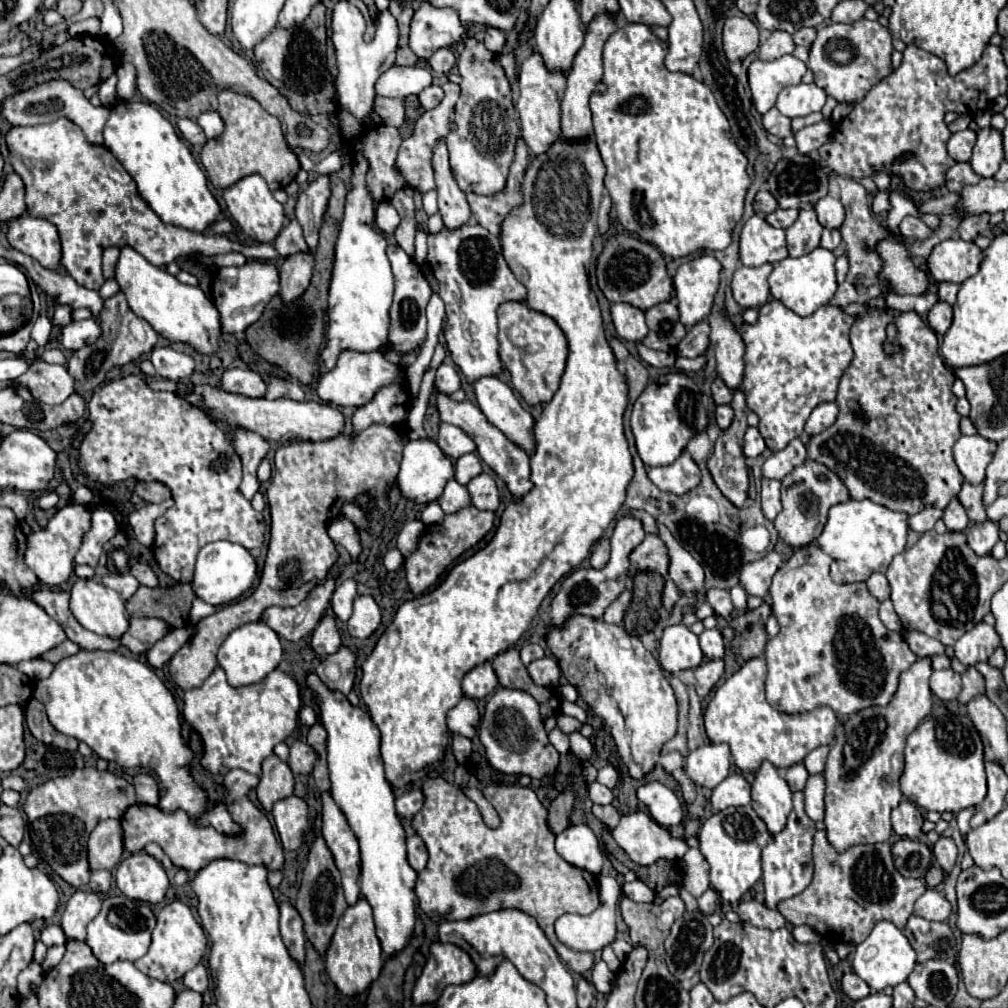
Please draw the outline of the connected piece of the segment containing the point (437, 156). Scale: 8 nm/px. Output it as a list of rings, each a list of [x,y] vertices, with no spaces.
[[[437,139],[431,161],[433,161],[435,183],[437,183],[437,193],[439,193],[439,213],[443,217],[445,227],[455,229],[471,219],[471,211],[465,199],[465,193],[459,189],[457,181],[453,179],[445,139]]]

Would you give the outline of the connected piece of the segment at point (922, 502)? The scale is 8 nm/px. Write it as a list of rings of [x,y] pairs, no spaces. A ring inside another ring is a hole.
[[[863,313],[851,327],[851,345],[855,357],[839,383],[837,421],[827,431],[809,439],[807,455],[835,471],[853,499],[867,497],[877,505],[899,513],[905,511],[907,515],[915,515],[925,507],[945,509],[947,503],[959,495],[965,479],[953,459],[953,445],[961,437],[961,417],[955,411],[957,397],[951,391],[955,375],[949,367],[945,367],[939,355],[935,333],[919,319],[917,313],[901,313],[897,319],[881,313]],[[891,321],[899,329],[901,353],[895,357],[885,357],[885,327]]]

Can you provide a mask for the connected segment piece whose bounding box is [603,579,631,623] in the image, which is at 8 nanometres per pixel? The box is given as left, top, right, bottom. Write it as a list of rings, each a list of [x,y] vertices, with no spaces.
[[[629,579],[629,585],[627,585],[627,591],[621,593],[621,597],[617,601],[613,601],[607,609],[605,609],[605,615],[603,615],[603,621],[605,623],[619,623],[625,615],[625,609],[631,601],[631,579]]]

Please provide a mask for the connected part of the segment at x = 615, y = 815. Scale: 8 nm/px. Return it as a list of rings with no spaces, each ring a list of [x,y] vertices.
[[[593,805],[593,815],[609,829],[615,829],[615,825],[619,823],[619,811],[613,805]]]

